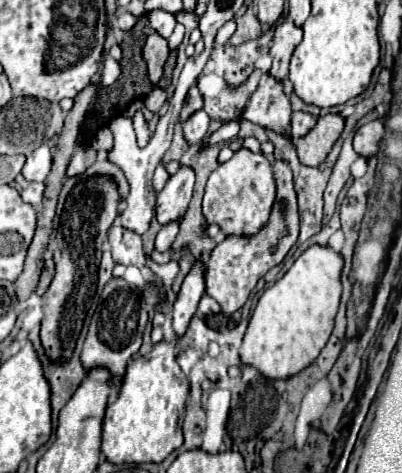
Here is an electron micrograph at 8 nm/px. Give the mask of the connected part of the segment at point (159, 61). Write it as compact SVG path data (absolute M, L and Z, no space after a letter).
M154 32L154 34L150 34L150 36L146 38L146 44L144 44L144 48L142 48L142 54L144 54L146 66L148 66L148 80L156 86L158 80L162 78L164 64L166 64L168 56L170 56L168 42Z

